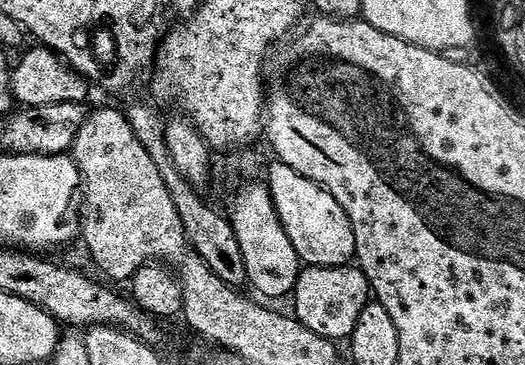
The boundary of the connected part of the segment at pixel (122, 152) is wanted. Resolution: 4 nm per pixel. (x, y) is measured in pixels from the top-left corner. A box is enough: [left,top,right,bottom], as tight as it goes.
[70,109,178,282]

